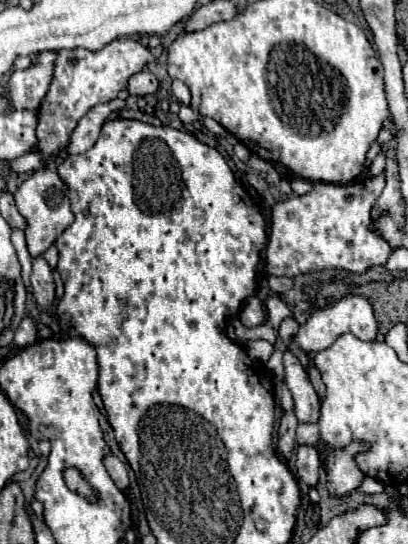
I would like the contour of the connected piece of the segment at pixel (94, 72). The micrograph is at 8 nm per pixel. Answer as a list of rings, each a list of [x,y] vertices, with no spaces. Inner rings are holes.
[[[116,38],[98,52],[90,50],[60,50],[54,66],[54,80],[38,110],[38,150],[46,156],[66,150],[70,134],[78,120],[96,104],[110,102],[126,88],[132,74],[140,72],[154,56],[148,48],[132,38]]]

